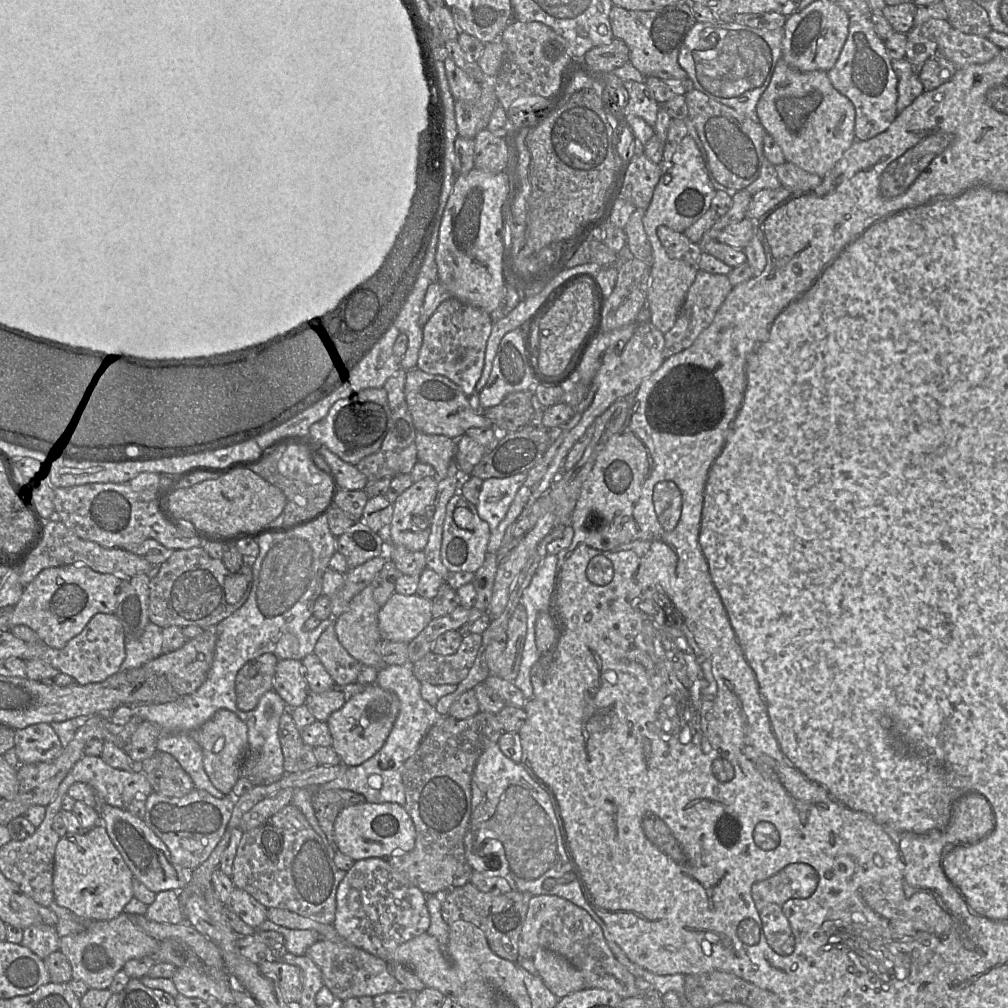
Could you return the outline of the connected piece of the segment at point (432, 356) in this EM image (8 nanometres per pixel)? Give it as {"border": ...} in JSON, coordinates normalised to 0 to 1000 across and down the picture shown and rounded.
{"border":[[[450,295],[441,298],[420,324],[420,339],[414,365],[426,371],[441,373],[466,394],[478,371],[482,341],[488,322],[487,313],[480,308]]]}

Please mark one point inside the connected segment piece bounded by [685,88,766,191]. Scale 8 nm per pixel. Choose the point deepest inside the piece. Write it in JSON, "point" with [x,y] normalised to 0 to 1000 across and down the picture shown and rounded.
{"point":[728,142]}

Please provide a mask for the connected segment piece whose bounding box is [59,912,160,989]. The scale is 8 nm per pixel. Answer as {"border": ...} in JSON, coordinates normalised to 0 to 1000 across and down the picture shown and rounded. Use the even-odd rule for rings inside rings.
{"border":[[[122,905],[111,913],[92,913],[79,926],[60,930],[59,942],[66,949],[70,956],[71,971],[83,974],[88,980],[107,981],[115,965],[122,960],[127,952],[150,948],[158,941],[158,938],[159,934],[145,927],[130,914],[127,907]]]}

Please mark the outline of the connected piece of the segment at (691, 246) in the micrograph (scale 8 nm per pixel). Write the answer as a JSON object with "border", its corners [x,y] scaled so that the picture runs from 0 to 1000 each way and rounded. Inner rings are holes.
{"border":[[[659,223],[652,226],[652,232],[666,256],[678,258],[691,265],[697,250],[693,241],[685,239],[679,231],[671,230]]]}

